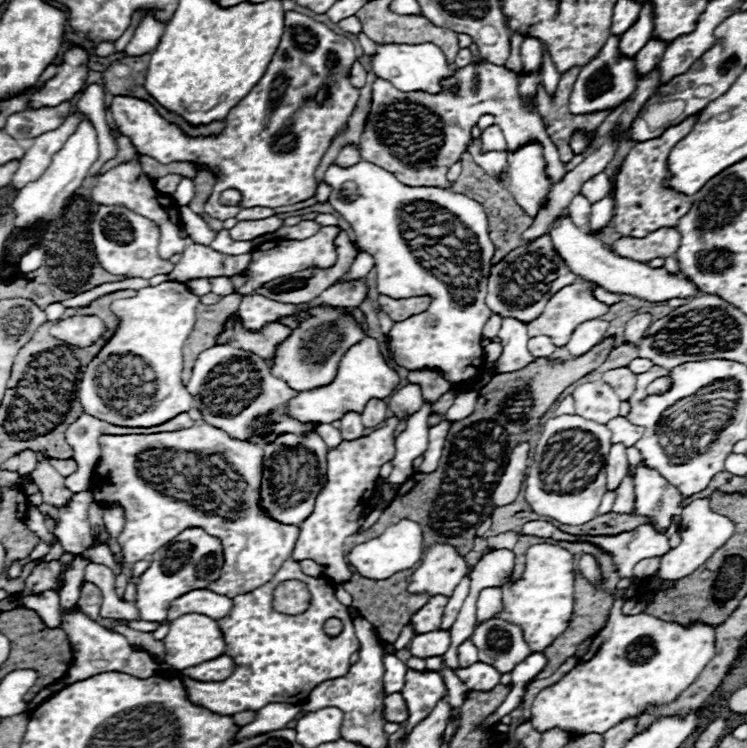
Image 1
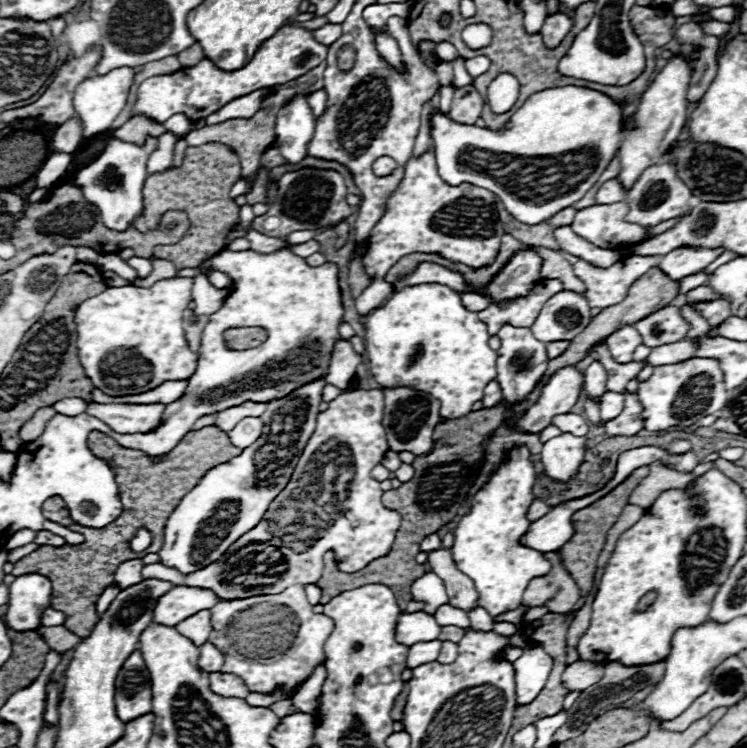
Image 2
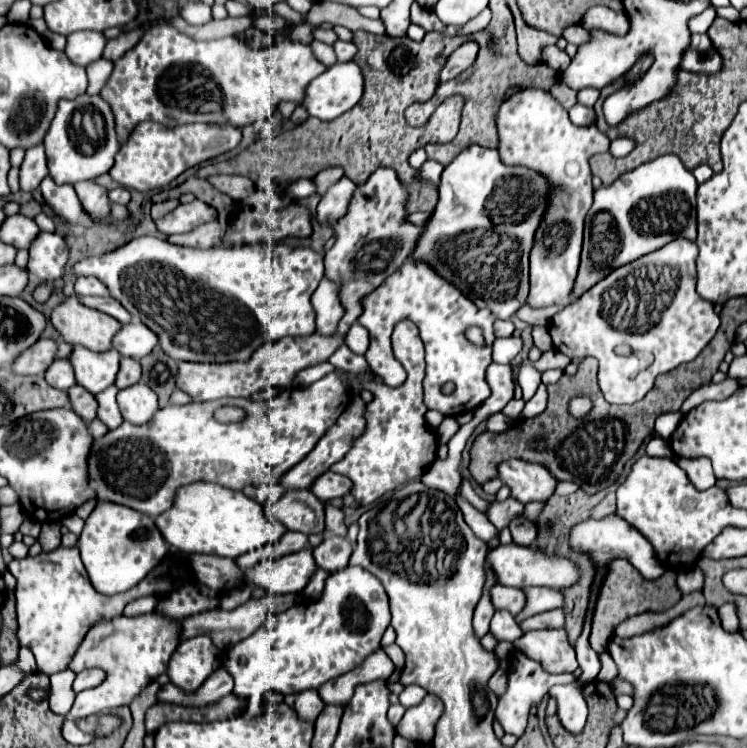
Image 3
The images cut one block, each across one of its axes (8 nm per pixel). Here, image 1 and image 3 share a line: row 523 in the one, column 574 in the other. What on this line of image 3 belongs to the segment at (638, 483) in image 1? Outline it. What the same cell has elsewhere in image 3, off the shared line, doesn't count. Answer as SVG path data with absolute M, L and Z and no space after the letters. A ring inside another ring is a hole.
M536 630L526 632L514 642L516 650L522 650L528 658L542 664L550 674L574 672L578 668L576 652L568 642L566 630Z

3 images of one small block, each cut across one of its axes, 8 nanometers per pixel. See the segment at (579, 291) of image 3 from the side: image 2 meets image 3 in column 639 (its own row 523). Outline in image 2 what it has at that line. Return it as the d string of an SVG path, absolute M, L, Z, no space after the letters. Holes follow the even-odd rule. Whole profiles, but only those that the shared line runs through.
M322 378L294 390L286 398L270 402L262 414L262 420L268 420L262 436L242 450L240 456L206 472L202 482L180 500L164 528L164 546L158 552L160 564L176 568L180 574L202 570L220 560L242 534L252 530L264 518L270 502L290 482L302 450L314 432L324 384Z

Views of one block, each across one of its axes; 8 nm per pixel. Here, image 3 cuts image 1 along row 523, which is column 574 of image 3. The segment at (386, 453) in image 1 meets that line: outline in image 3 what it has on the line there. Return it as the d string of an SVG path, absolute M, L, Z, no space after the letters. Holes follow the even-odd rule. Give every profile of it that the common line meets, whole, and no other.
M676 238L674 242L644 256L642 260L636 260L628 266L612 270L602 282L598 282L586 294L582 294L582 298L578 298L576 302L572 302L570 306L566 306L562 312L554 316L550 326L554 348L566 354L568 358L594 356L600 362L600 370L598 370L600 390L610 404L634 404L642 400L648 394L648 390L654 386L654 380L658 374L666 374L684 362L692 362L702 352L702 348L714 338L720 326L720 318L714 312L712 302L698 298L696 258L698 258L696 244L684 238ZM650 262L656 268L662 266L662 274L664 274L662 286L666 286L664 288L666 294L662 290L664 302L654 296L654 288L648 290L646 296L640 296L640 292L652 286L650 284L652 278L634 278L634 272L638 272L642 266L650 266ZM668 268L674 272L666 272ZM622 280L626 280L630 288L626 296L630 302L620 302L620 300L606 302L606 294L612 288L616 288L616 284L620 284ZM676 282L678 282L678 290L676 290ZM632 298L634 300L642 298L642 300L632 302ZM664 304L670 304L670 306L666 308ZM620 344L630 346L628 356L618 356L614 352L614 348Z

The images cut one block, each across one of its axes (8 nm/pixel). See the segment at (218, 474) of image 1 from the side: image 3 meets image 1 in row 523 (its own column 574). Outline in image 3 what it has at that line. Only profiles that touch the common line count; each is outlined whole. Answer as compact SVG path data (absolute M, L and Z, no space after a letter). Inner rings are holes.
M528 88L520 94L514 94L510 100L506 100L498 110L496 126L498 126L498 152L502 162L506 162L508 166L526 166L548 182L548 206L538 226L538 234L534 236L534 246L530 250L530 294L526 304L532 308L566 306L570 304L570 290L578 272L584 218L592 206L594 190L592 190L592 174L590 174L588 158L592 154L608 152L610 140L594 124L586 128L574 126L564 106L558 104L558 100L554 100L550 92L536 90L536 88Z

